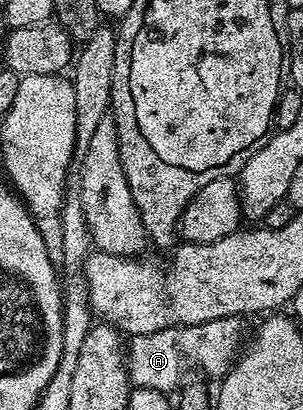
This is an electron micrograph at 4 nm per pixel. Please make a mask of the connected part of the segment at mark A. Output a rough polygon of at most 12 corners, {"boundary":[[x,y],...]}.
{"boundary":[[241,317],[131,337],[128,379],[172,394],[187,364],[205,377],[232,369]]}

